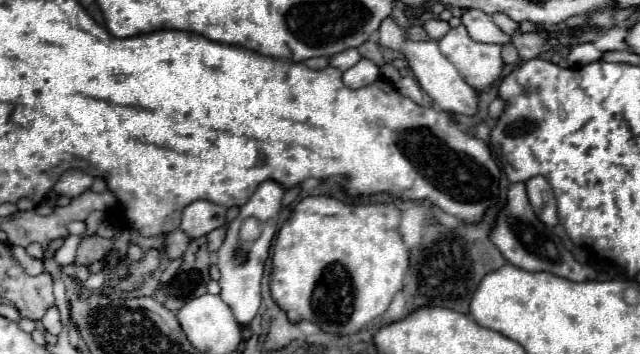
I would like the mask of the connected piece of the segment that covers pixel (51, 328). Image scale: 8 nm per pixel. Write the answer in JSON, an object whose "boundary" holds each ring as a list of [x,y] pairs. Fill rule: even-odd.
{"boundary":[[[55,305],[47,309],[47,313],[43,315],[41,323],[43,323],[43,327],[45,327],[49,333],[53,333],[53,335],[59,335],[61,329],[63,329],[63,323],[61,323],[61,317],[59,317],[59,309],[57,309]]]}

